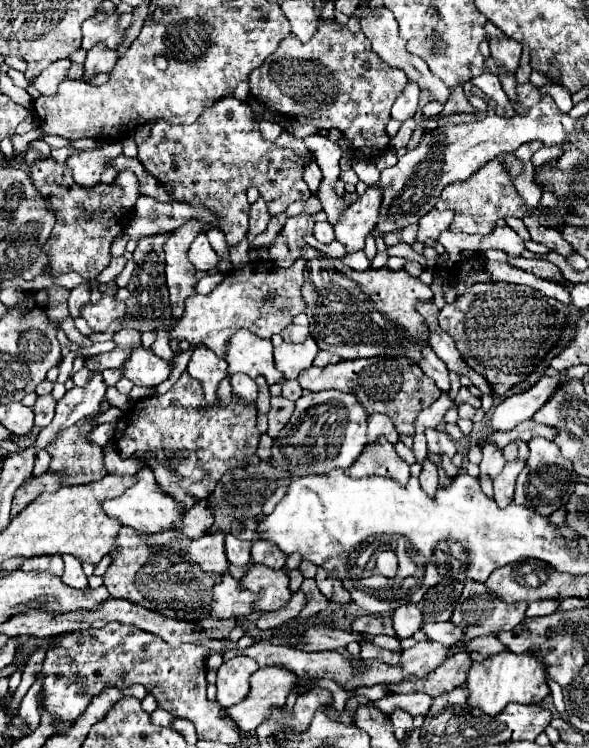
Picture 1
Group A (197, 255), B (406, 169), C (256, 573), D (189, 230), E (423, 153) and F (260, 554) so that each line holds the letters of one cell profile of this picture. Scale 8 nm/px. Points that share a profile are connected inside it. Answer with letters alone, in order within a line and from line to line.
A
B E
C
D
F

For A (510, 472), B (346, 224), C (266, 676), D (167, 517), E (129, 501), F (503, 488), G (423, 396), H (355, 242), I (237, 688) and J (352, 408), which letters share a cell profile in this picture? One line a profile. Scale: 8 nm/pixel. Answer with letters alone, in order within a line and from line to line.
A F
B H
C
D E
G
I
J

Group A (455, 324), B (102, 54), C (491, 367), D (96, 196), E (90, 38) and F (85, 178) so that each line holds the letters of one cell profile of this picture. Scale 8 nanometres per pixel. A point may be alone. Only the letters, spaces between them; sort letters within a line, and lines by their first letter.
A C
B
D
E
F

